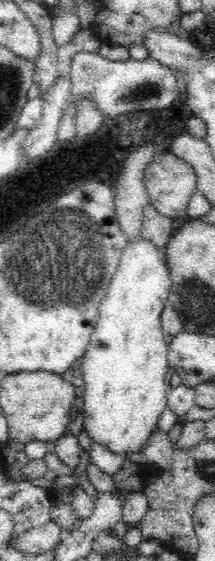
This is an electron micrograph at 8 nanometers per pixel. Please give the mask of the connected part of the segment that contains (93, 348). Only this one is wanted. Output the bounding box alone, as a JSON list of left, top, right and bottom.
[82,236,172,456]

